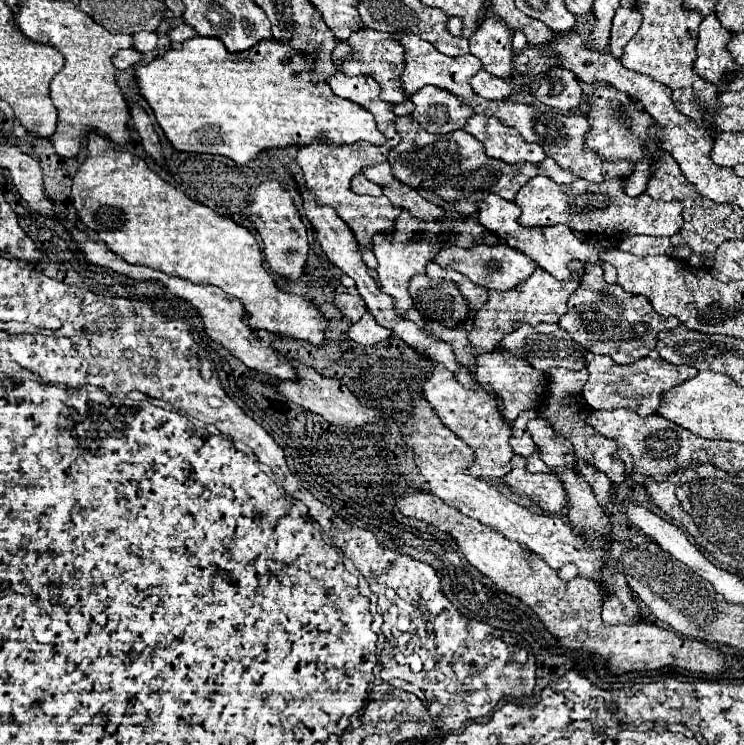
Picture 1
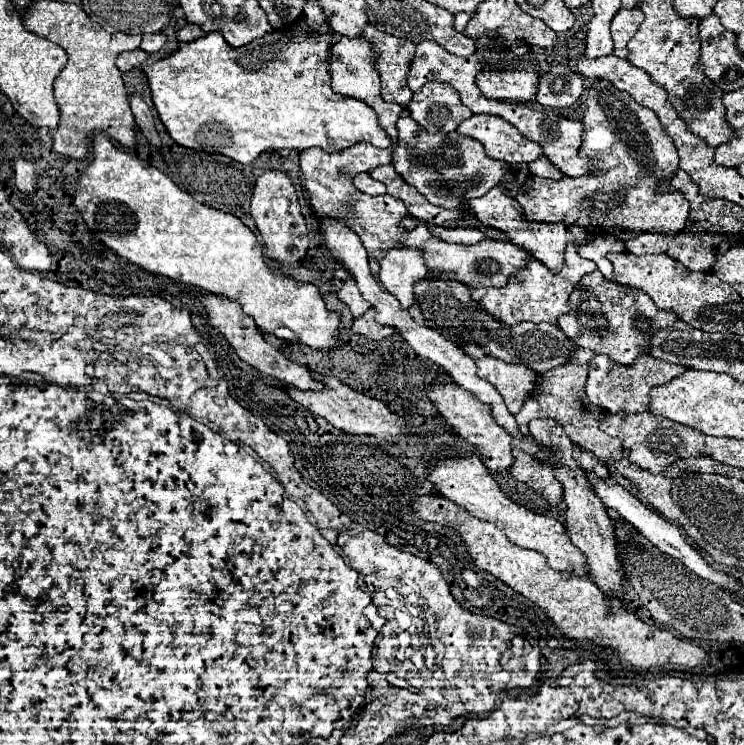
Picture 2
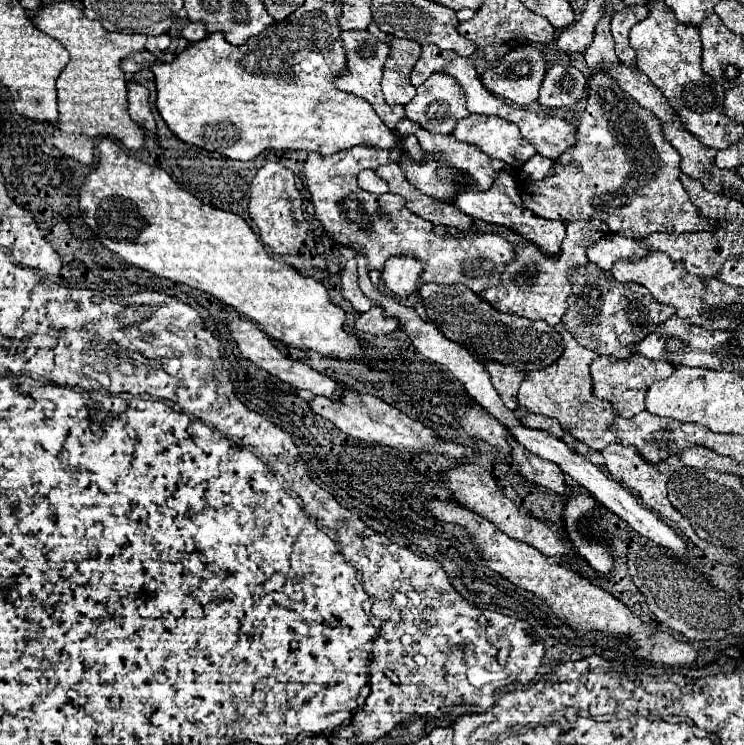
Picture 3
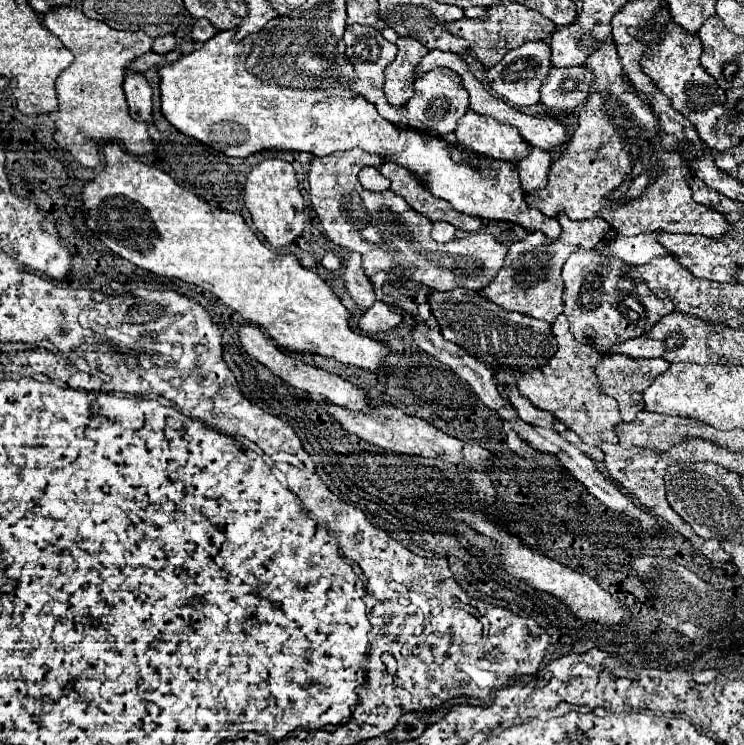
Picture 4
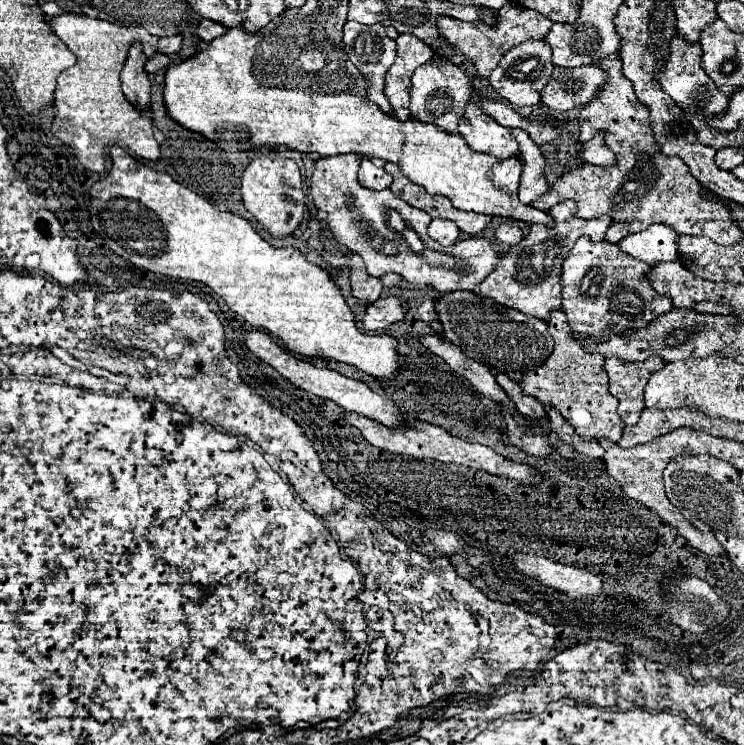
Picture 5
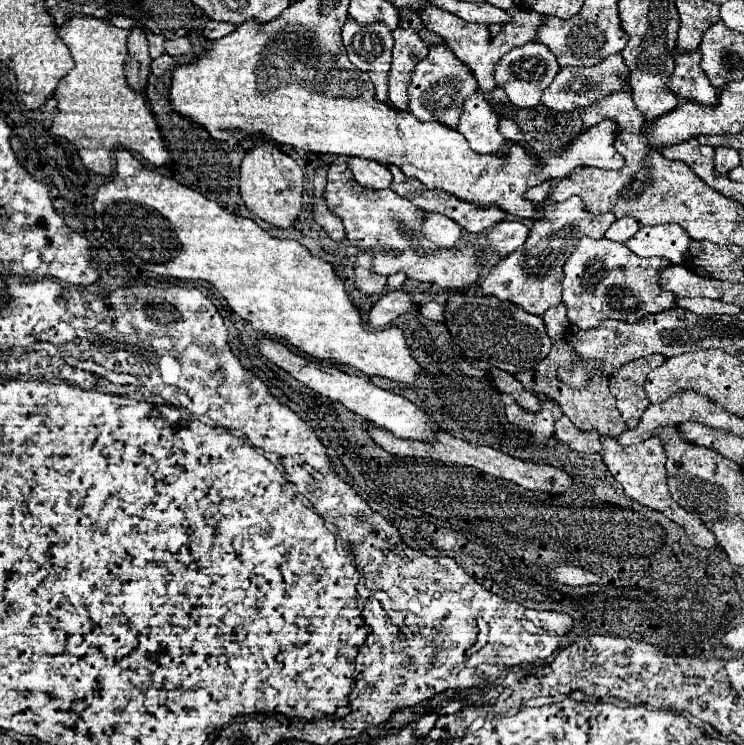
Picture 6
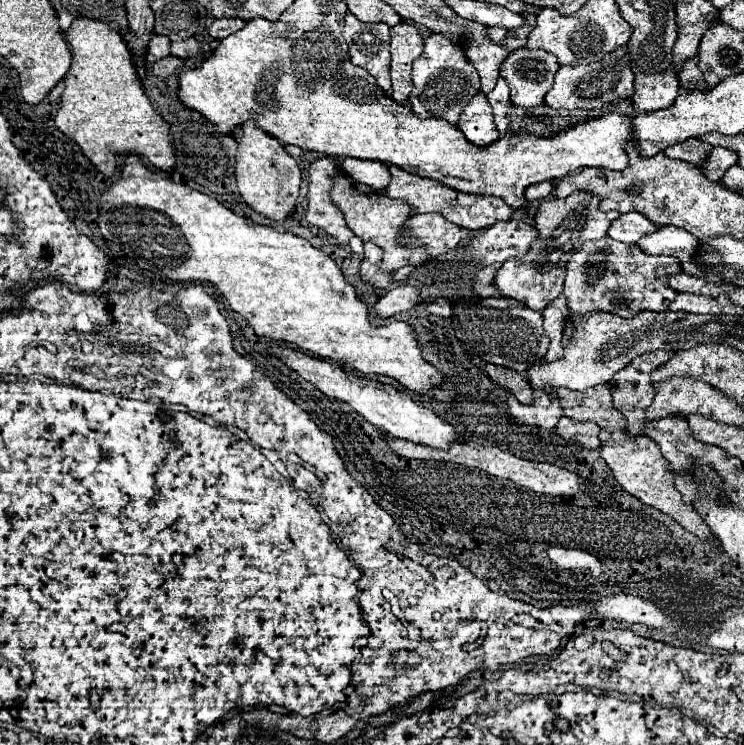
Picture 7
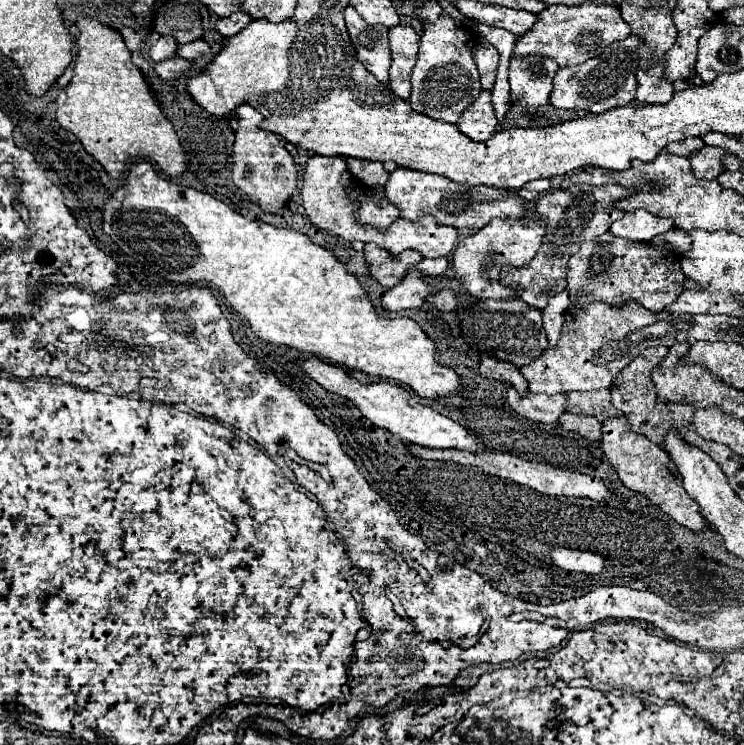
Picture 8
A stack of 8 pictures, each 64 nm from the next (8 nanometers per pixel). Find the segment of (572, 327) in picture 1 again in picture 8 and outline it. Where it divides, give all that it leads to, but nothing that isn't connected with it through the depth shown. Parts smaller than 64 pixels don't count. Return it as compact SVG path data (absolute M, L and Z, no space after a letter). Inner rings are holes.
M606 232L594 242L584 242L580 250L570 256L566 290L570 294L570 302L576 308L584 308L588 302L622 306L622 302L634 300L652 312L662 312L682 294L684 288L680 284L684 280L686 276L674 252L652 248L648 242L616 238Z

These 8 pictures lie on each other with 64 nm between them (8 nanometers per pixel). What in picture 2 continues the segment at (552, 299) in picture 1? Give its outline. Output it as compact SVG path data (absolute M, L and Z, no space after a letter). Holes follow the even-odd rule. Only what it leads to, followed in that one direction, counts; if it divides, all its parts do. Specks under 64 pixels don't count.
M570 226L568 230L576 238L576 242L568 244L566 262L564 262L564 268L562 268L560 274L550 272L542 262L530 258L528 268L524 268L524 270L516 272L514 276L510 276L510 280L504 288L486 288L486 296L480 300L480 304L492 318L496 318L496 320L500 320L508 326L520 324L524 320L534 322L534 324L538 324L538 322L556 324L558 318L570 310L570 306L568 306L570 292L574 290L574 286L580 282L580 278L584 274L596 270L594 262L588 262L588 260L584 260L576 254L576 248L582 246L582 244L592 242L596 236L602 234L602 230L600 228L580 228L580 226Z

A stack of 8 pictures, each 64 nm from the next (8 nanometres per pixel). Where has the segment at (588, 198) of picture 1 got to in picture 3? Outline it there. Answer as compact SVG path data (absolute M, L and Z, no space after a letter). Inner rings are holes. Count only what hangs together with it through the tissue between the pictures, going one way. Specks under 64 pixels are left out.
M592 72L588 82L588 102L582 114L576 144L560 156L560 164L556 164L556 174L544 180L536 180L532 184L520 186L522 204L540 218L546 220L602 220L610 232L620 236L642 238L650 232L698 232L698 230L716 230L718 224L714 220L706 220L698 214L696 206L690 202L688 192L680 184L680 154L672 144L664 138L660 120L642 108L632 96L622 92L608 74Z

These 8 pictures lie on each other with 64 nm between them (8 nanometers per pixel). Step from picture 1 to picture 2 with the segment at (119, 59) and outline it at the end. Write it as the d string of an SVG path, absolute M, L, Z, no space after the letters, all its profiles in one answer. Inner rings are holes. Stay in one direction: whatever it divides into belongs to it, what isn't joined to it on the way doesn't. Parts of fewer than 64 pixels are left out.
M140 49L125 51L118 56L116 66L120 68L120 72L128 72L143 64L148 58L149 54Z

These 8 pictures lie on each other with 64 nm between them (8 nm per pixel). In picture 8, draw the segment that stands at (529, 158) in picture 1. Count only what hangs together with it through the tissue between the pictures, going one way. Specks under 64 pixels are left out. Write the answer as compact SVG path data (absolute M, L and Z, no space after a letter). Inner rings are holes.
M482 90L480 96L462 112L456 126L470 140L486 142L490 136L494 136L498 132L498 130L494 130L496 124L498 124L498 120L496 120L492 102L490 102L490 92Z

